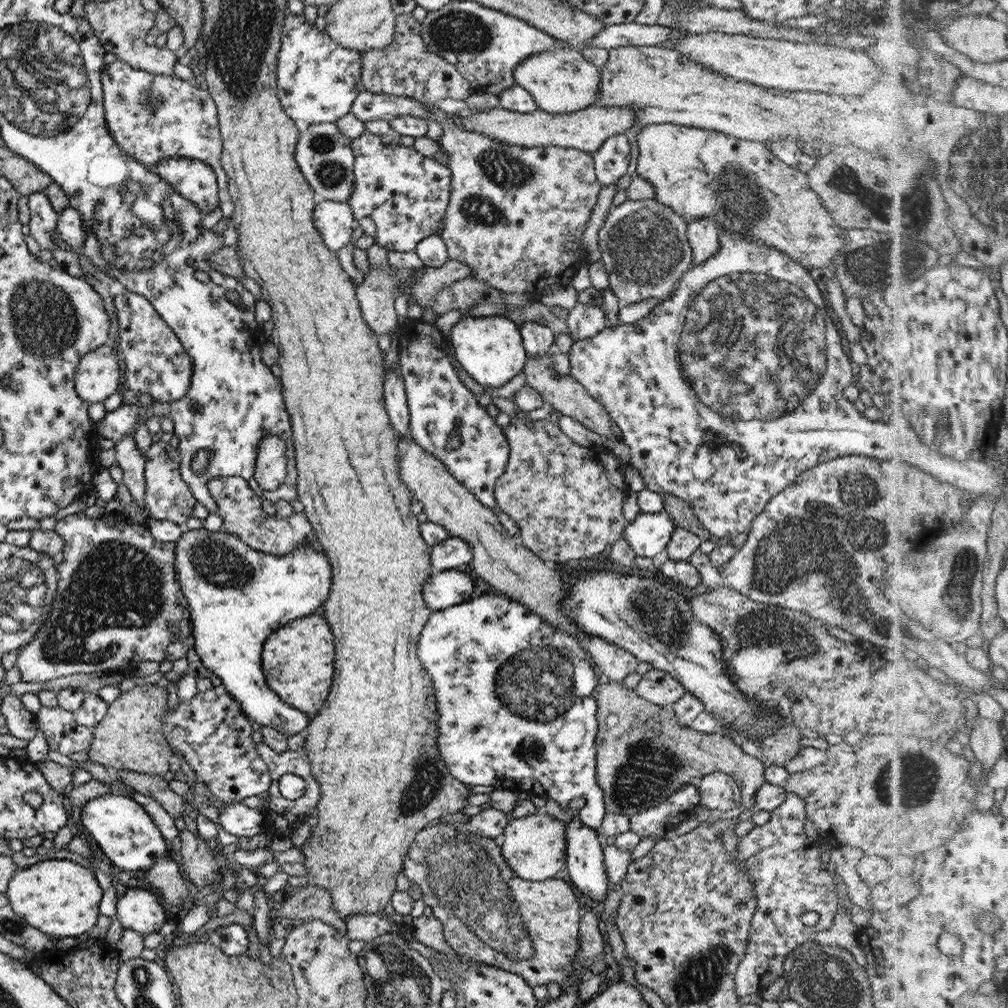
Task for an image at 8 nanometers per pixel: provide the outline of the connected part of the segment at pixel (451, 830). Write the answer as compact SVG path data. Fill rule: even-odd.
M433 819L425 825L412 840L409 845L406 856L402 862L402 873L409 882L417 884L417 888L421 891L420 900L423 904L431 908L431 914L441 924L441 932L443 932L443 940L454 950L454 952L473 963L481 963L492 968L503 970L523 979L531 988L533 986L546 985L548 982L556 982L560 988L566 984L567 976L584 977L589 974L587 969L577 965L579 930L578 925L581 919L582 912L579 911L579 904L575 894L573 894L572 886L569 882L564 882L561 879L553 879L553 877L538 880L528 881L515 876L515 873L508 867L507 861L503 858L500 851L499 841L487 838L486 836L469 834L463 832L458 823L439 822L439 819Z

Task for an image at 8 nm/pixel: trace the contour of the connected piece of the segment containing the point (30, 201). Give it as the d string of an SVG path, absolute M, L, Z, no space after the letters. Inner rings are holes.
M44 191L28 194L25 199L28 207L29 235L41 249L50 251L53 245L58 245L51 237L57 235L56 222L59 212L51 209Z

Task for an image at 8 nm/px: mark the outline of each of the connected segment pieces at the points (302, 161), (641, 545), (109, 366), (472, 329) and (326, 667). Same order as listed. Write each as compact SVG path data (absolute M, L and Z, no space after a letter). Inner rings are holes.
M330 122L310 124L306 130L298 133L294 146L294 159L317 199L343 202L351 194L354 158L350 149L350 141L350 138L343 136L338 131L335 123Z
M663 510L657 513L640 512L633 521L624 526L622 537L631 546L634 557L651 559L666 549L674 528L674 522Z
M108 343L87 352L76 364L74 391L86 403L103 402L117 388L119 368Z
M504 315L461 317L447 336L460 368L480 384L496 389L522 372L526 354L518 326Z
M314 613L290 620L267 636L261 650L261 672L267 680L265 684L283 703L308 715L314 715L322 707L333 674L333 638L325 622L324 617Z

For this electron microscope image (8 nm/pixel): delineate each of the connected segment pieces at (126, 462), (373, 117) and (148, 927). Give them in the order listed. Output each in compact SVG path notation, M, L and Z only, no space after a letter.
M123 435L117 443L113 444L115 464L122 468L122 482L125 484L131 498L137 506L144 508L143 493L145 493L145 480L143 480L143 456L137 447L133 435Z
M360 89L353 99L350 112L362 123L367 121L393 120L397 116L416 116L427 119L430 114L415 99L403 96L375 94Z
M133 886L133 888L127 888L126 892L117 898L113 918L121 924L122 928L134 931L145 937L155 932L162 932L161 927L165 924L168 916L166 911L168 910L162 906L159 898L149 888L143 889Z

